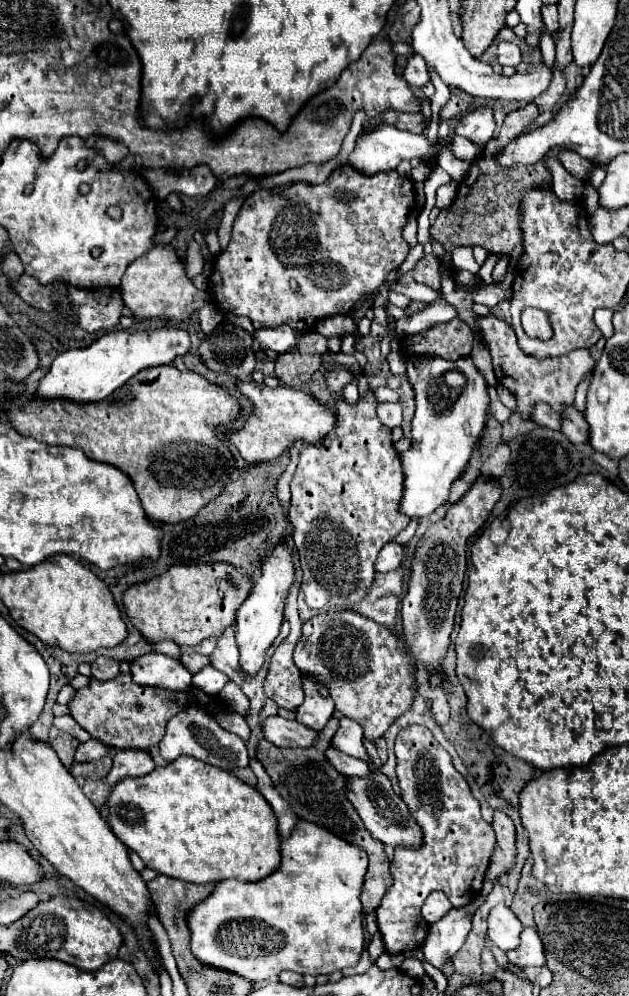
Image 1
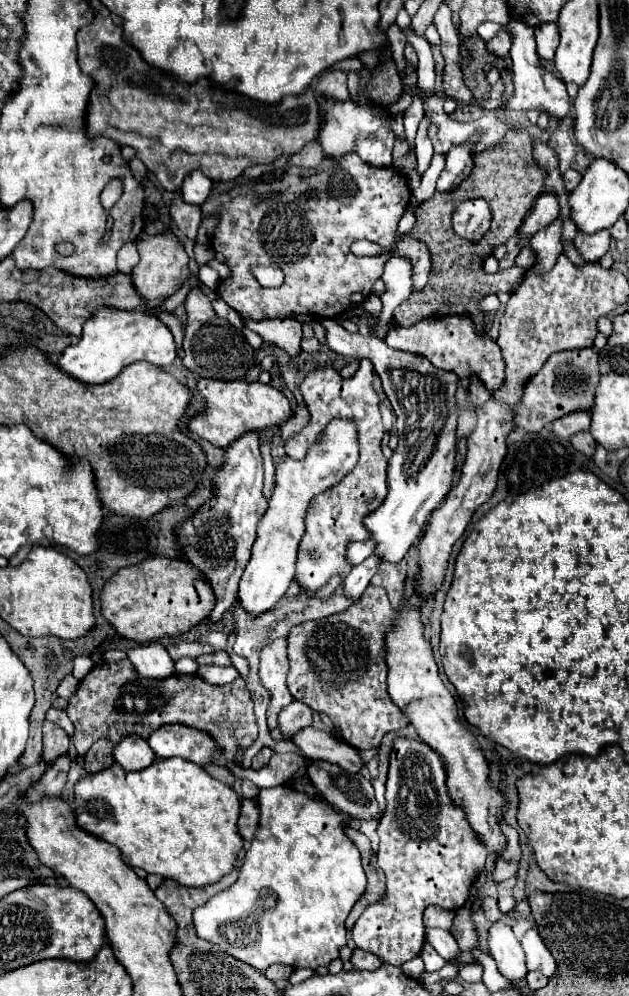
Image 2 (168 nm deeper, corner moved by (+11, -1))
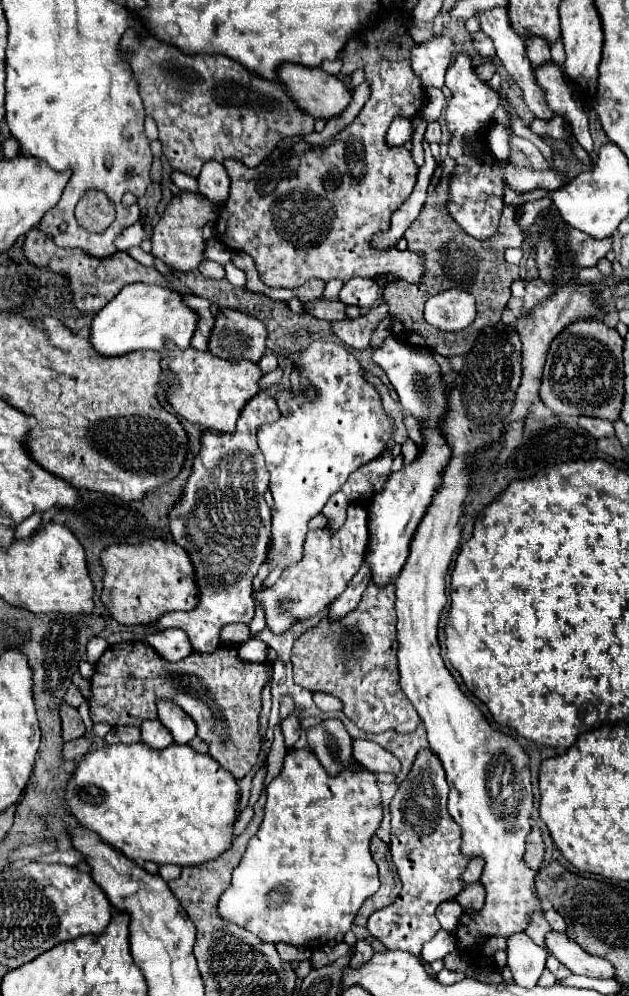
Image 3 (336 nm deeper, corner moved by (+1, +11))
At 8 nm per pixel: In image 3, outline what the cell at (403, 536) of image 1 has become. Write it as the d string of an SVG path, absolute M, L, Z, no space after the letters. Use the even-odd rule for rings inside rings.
M351 504L345 524L331 534L329 530L311 530L305 540L305 554L299 566L287 568L281 578L267 590L259 590L255 600L265 608L269 630L281 634L293 622L309 618L329 606L339 596L349 580L357 574L365 560L367 550L367 508L363 504Z

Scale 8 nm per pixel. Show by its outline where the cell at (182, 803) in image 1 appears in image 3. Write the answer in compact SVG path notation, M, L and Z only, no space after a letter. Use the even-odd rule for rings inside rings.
M143 742L129 746L103 746L89 752L79 762L67 786L67 804L79 824L97 832L105 842L131 860L151 860L177 866L201 866L231 848L237 802L237 780L231 778L231 774L211 756L195 752L189 744L171 744L165 750L149 750Z

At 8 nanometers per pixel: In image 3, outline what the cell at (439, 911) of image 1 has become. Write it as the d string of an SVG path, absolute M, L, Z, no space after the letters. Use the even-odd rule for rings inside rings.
M447 900L447 902L441 902L441 904L439 904L437 920L441 922L441 928L443 928L443 930L453 932L455 926L459 924L461 914L463 914L463 908L459 906L459 902L455 902L455 900Z

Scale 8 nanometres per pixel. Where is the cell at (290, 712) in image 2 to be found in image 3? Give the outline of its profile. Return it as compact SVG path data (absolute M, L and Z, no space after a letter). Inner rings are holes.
M291 714L291 716L287 716L287 718L283 720L281 730L283 730L283 736L285 736L285 746L287 746L287 748L291 748L291 746L297 742L299 734L301 734L299 720L301 720L299 714Z

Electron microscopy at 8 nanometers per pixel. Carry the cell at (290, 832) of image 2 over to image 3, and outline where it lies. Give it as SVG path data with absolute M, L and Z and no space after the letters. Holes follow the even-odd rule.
M289 750L287 756L285 756L285 764L283 764L283 770L281 774L267 786L267 806L265 806L265 818L259 826L259 832L255 834L255 838L251 838L249 846L247 846L247 852L243 856L243 860L239 862L239 866L235 868L233 872L233 882L231 886L221 894L219 898L219 904L217 904L217 910L219 910L219 916L225 920L225 922L231 922L243 930L249 930L251 934L255 934L259 940L265 940L265 942L285 942L285 944L291 944L291 946L311 946L311 948L319 948L323 944L327 944L329 940L333 940L337 934L345 934L351 930L353 926L353 918L357 914L357 910L361 908L361 904L373 896L377 890L379 890L379 876L377 876L377 864L373 862L371 858L371 852L369 852L369 840L371 836L375 834L375 830L379 828L379 822L381 822L381 796L379 796L379 790L375 786L375 774L365 770L365 768L359 768L357 772L351 772L347 770L345 774L337 776L337 778L331 778L327 776L325 768L319 764L319 760L315 758L315 754L307 752L307 750Z

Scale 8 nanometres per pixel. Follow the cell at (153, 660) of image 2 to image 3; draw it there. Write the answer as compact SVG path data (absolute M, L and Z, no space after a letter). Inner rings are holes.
M167 628L155 634L147 634L143 642L149 644L161 658L169 662L179 662L193 652L187 634L179 628Z

